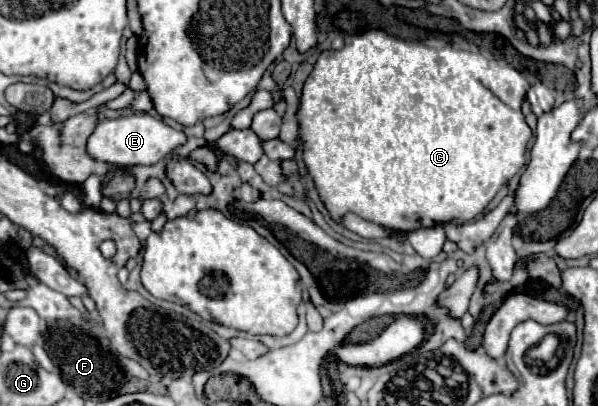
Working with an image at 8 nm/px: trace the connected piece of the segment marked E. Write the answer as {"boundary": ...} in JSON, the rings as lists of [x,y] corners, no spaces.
{"boundary":[[[132,112],[130,116],[120,116],[114,120],[100,120],[88,138],[86,152],[94,160],[108,162],[122,168],[152,166],[164,160],[176,146],[184,142],[186,142],[186,134],[170,128],[160,118],[154,118],[146,112]]]}

